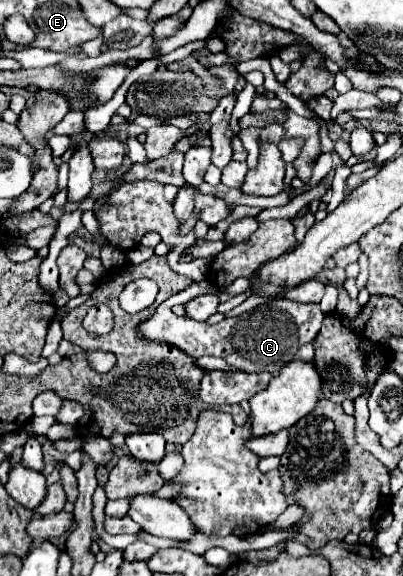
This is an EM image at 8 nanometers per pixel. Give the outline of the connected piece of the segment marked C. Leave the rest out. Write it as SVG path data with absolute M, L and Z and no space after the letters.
M209 280L193 282L157 307L157 311L153 313L155 319L149 317L141 321L141 327L137 327L137 331L147 341L161 341L165 345L173 345L183 353L189 353L191 357L213 355L225 359L231 367L241 369L245 373L269 371L271 375L277 375L289 361L293 361L303 343L315 339L325 317L317 303L297 303L289 299L273 299L247 313L241 313L239 317L223 319L217 325L199 323L189 317L177 317L170 309L175 304L182 304L199 295L217 291L218 289Z

